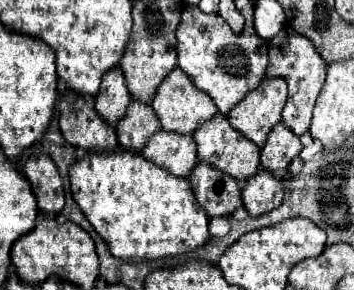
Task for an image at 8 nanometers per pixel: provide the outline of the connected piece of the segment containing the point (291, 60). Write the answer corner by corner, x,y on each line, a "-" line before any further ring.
290,26
282,32
278,32
270,40
270,62
266,68
266,76
280,76
288,82
288,100
282,112
282,122
296,134
304,134
310,128
312,120
312,108
320,94
320,88
324,84
326,76
326,62
318,56
318,50
306,40
302,34
294,32

